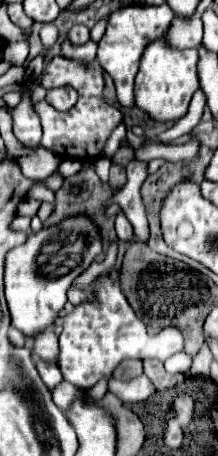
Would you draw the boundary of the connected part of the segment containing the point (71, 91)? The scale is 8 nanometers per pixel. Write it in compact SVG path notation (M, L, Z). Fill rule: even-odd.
M71 86L53 88L47 92L47 100L49 100L49 104L53 104L59 110L67 110L77 102L77 90Z

